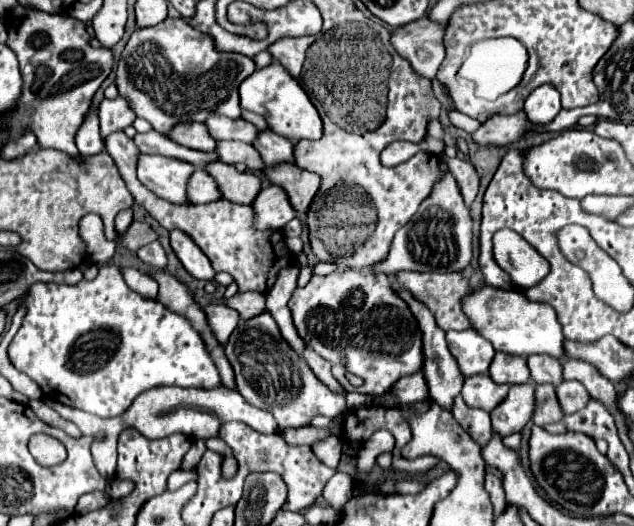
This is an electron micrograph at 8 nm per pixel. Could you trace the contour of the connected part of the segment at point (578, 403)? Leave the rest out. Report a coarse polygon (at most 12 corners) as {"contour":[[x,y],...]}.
{"contour":[[577,380],[557,386],[557,398],[565,414],[585,408],[591,400]]}

